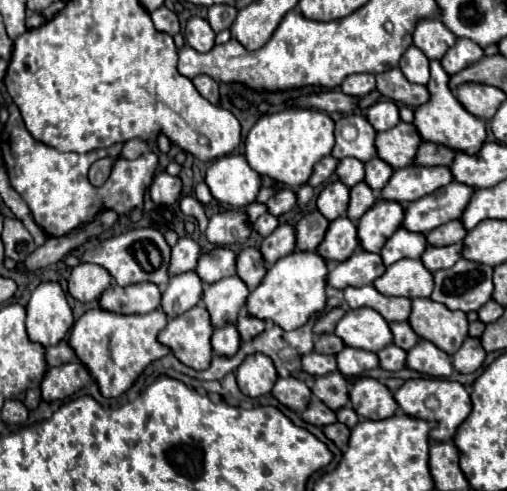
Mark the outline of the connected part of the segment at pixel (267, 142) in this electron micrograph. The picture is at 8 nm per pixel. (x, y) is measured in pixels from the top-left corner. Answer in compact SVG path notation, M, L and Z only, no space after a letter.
M291 109L265 115L251 127L245 139L245 159L259 175L267 175L273 181L295 189L307 183L313 165L327 157L333 145L333 119L329 115L311 109Z

